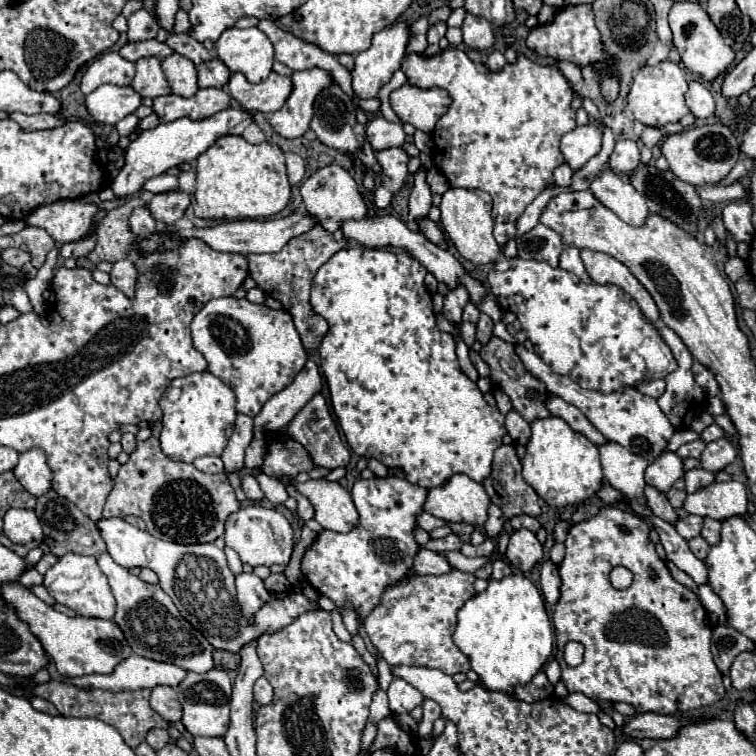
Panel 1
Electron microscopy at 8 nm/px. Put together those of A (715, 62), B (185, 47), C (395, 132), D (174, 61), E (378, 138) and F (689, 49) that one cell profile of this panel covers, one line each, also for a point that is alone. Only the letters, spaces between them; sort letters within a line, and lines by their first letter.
A F
B
C E
D

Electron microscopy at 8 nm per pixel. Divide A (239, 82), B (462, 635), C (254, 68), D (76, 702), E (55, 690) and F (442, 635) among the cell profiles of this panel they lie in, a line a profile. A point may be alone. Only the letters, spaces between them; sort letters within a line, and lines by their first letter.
A
B
C
D E
F

